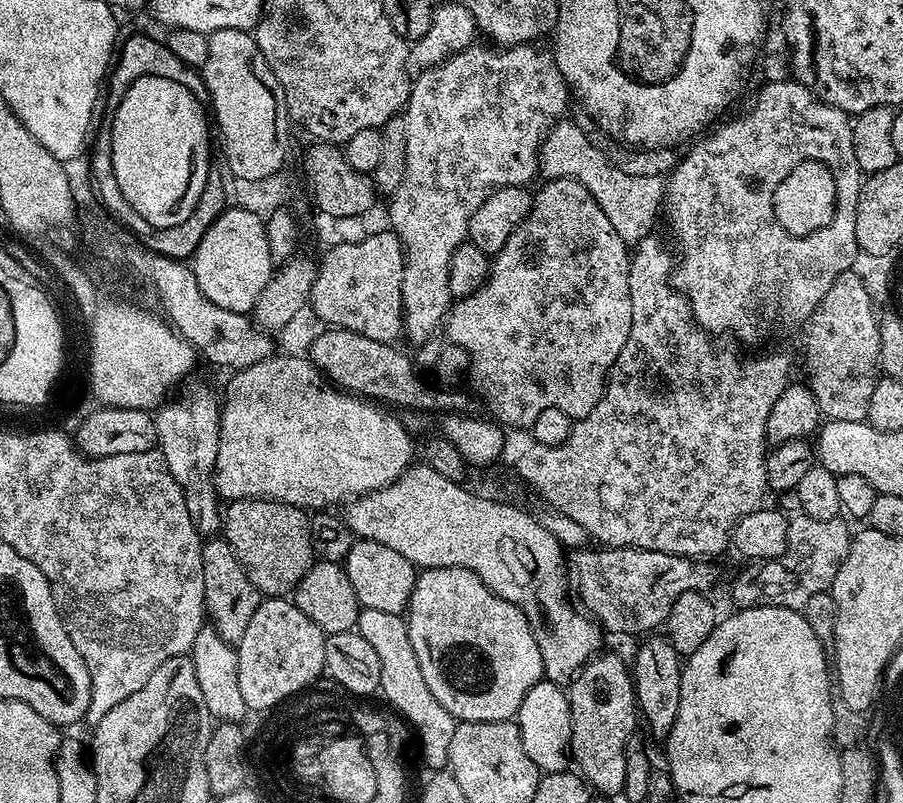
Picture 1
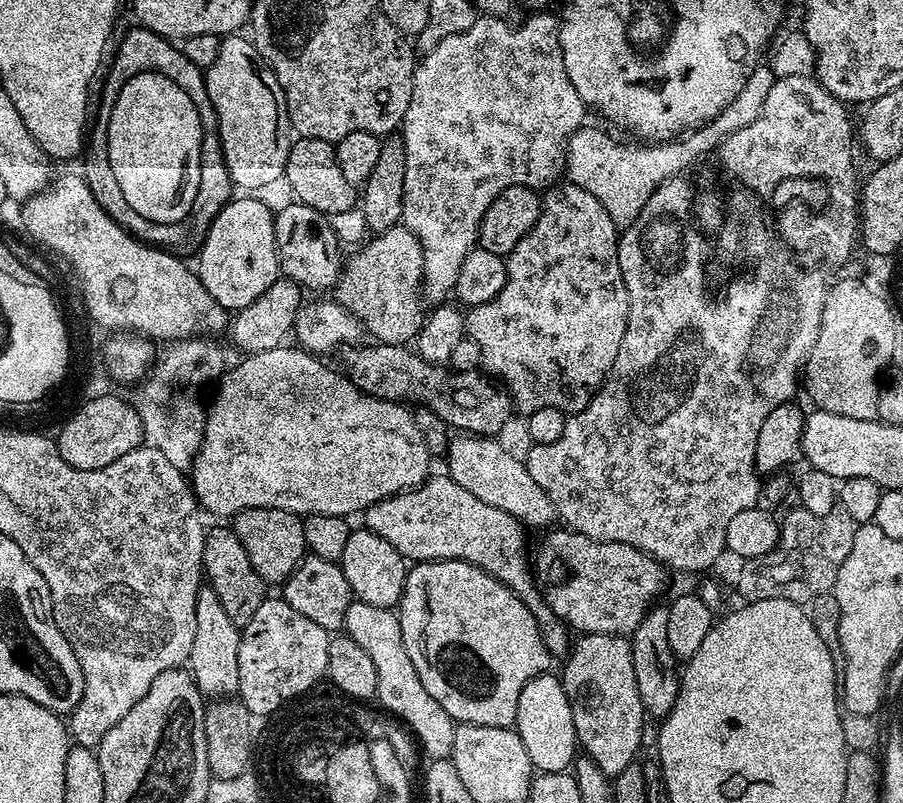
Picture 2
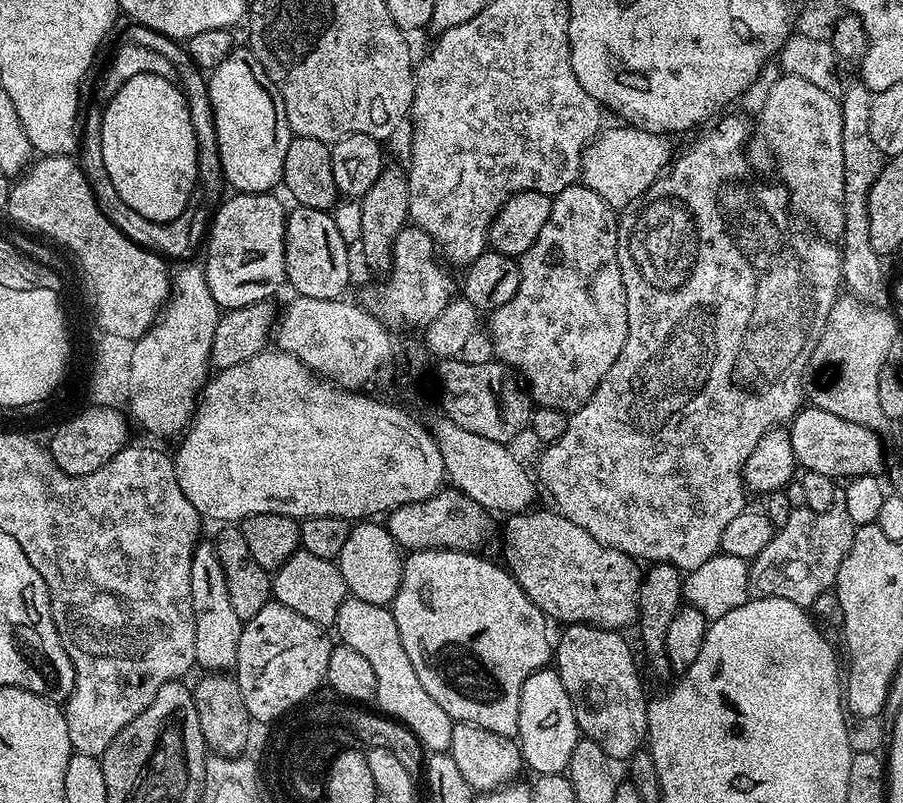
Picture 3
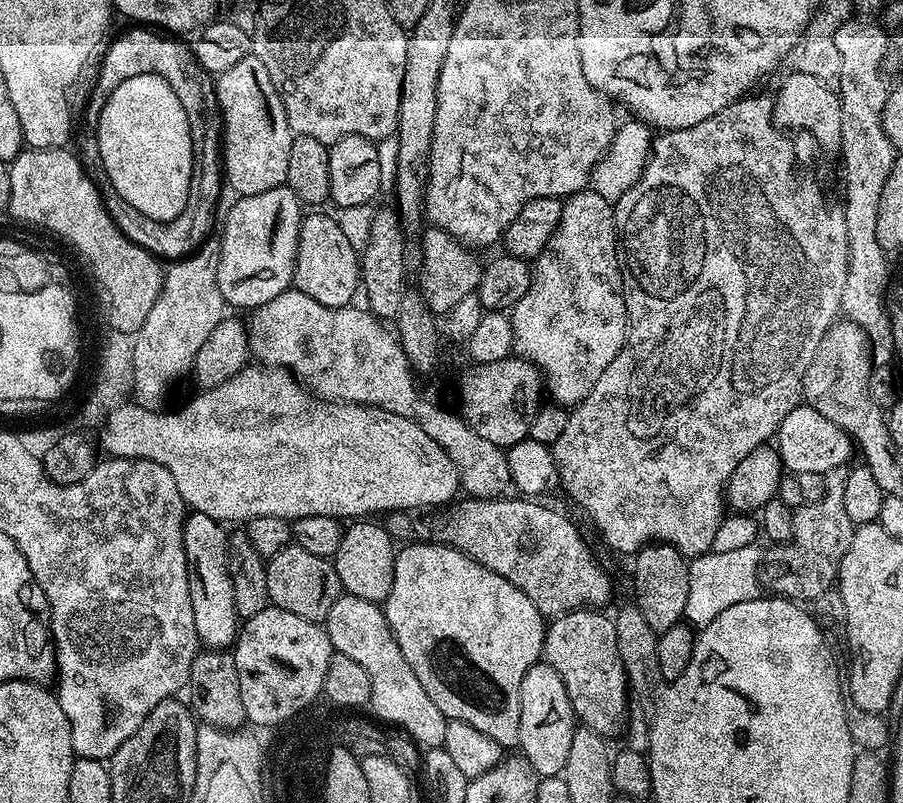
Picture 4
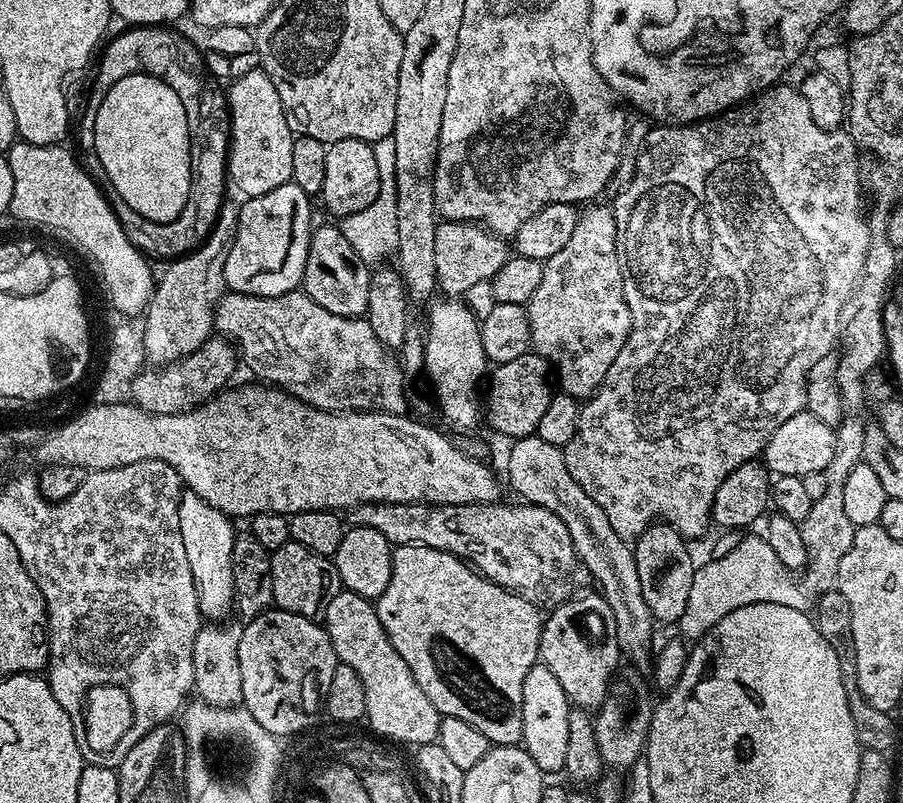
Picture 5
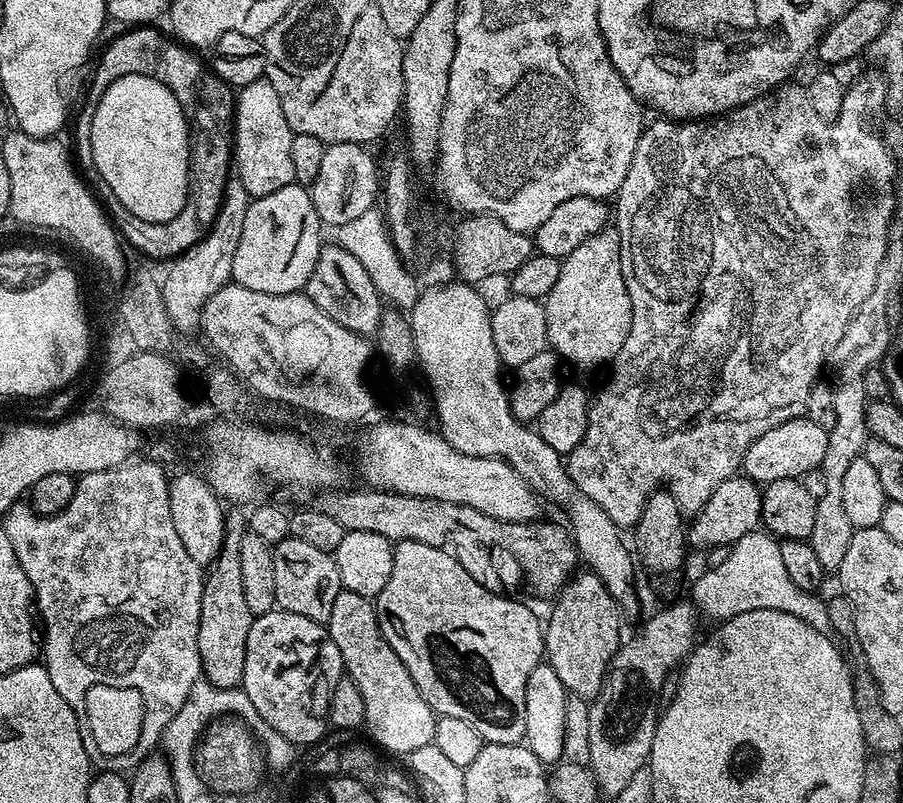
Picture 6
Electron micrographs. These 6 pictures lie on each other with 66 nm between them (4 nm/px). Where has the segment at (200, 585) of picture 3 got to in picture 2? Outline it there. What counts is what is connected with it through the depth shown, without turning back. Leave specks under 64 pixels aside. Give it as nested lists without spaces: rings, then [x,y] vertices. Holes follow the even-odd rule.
[[[201,587],[194,610],[194,646],[190,646],[187,669],[196,679],[201,696],[205,698],[232,698],[239,693],[238,646],[241,629],[226,615],[218,594],[210,587]]]

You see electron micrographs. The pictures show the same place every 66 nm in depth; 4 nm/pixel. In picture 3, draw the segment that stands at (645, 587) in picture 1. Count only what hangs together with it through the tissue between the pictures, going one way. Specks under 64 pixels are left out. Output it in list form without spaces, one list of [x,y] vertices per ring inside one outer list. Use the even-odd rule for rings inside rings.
[[[517,512],[509,515],[504,524],[504,560],[512,577],[522,590],[542,610],[549,621],[561,620],[561,625],[593,624],[599,628],[624,630],[627,624],[635,625],[638,620],[638,597],[642,568],[636,557],[627,556],[622,550],[598,542],[582,526],[574,526],[570,518],[561,512]]]

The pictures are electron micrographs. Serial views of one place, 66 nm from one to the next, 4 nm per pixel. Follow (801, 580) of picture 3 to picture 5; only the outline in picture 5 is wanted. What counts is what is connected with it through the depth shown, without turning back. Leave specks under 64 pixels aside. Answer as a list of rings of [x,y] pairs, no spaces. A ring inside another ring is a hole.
[[[845,414],[840,417],[840,423],[834,428],[836,449],[826,469],[828,473],[826,494],[814,500],[810,514],[806,514],[806,518],[799,521],[802,540],[806,544],[808,555],[806,575],[808,574],[808,580],[812,584],[831,585],[836,579],[842,554],[846,554],[846,550],[850,550],[850,542],[854,542],[856,528],[850,522],[850,518],[846,518],[846,510],[842,503],[842,486],[846,486],[846,474],[850,474],[850,470],[854,470],[854,466],[864,459],[865,427],[865,421],[860,421],[856,416]]]

